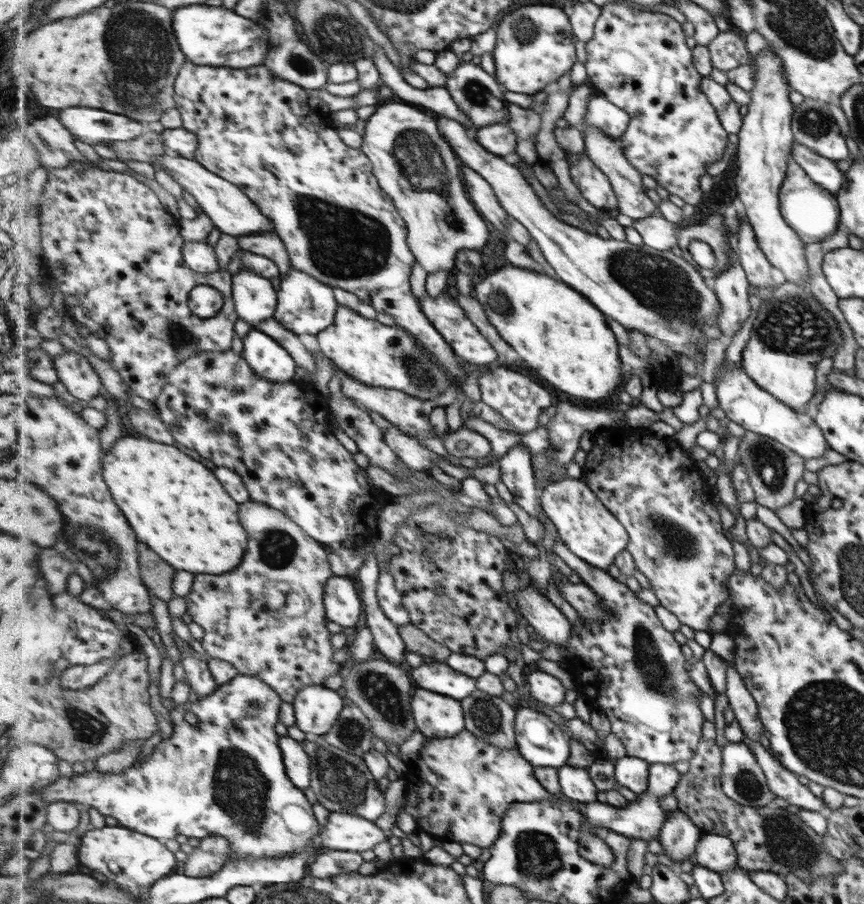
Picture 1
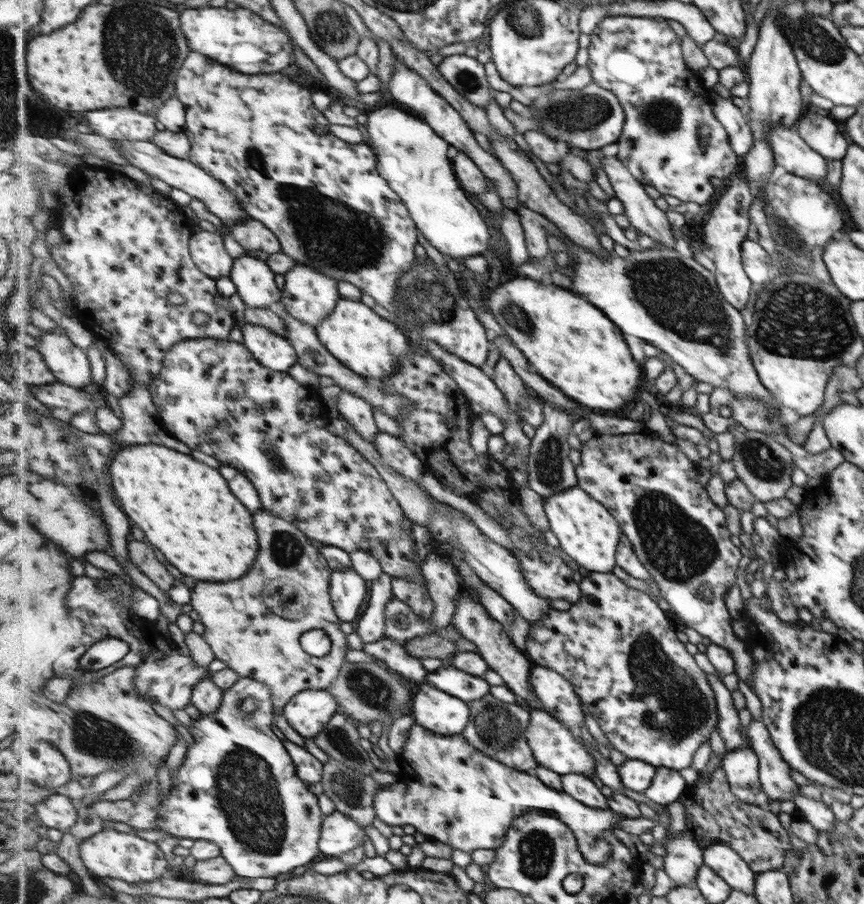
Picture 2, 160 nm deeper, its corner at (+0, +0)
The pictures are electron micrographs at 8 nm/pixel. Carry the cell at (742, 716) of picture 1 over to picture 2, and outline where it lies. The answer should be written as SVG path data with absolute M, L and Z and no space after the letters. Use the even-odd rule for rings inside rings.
M752 718L746 728L749 748L759 758L759 779L768 800L792 800L798 785L789 775L790 766L781 758L761 721Z

